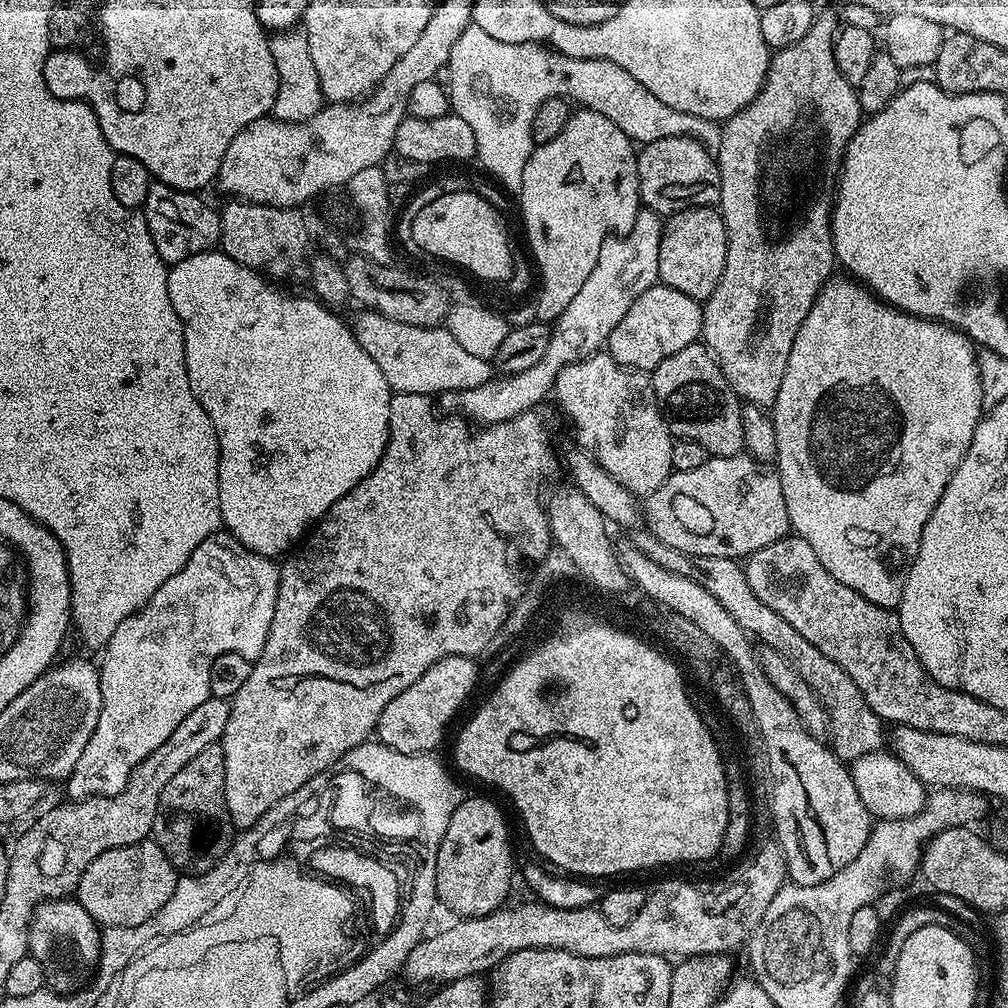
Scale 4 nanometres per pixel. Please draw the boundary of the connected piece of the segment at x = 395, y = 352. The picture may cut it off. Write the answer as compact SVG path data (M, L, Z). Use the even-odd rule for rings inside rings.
M364 310L359 314L361 316L356 321L351 321L352 333L358 346L362 346L362 350L374 358L393 393L405 392L436 398L443 392L472 390L494 377L492 361L467 353L446 326L423 328L386 318L377 312Z

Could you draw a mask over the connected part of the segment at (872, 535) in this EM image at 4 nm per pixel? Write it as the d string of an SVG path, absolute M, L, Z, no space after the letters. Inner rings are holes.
M829 279L820 289L816 301L810 306L810 314L806 314L794 338L794 346L790 346L790 362L786 362L786 374L782 374L782 386L778 386L778 398L770 409L776 431L774 464L782 482L791 531L810 542L810 550L818 554L818 562L822 562L822 566L826 566L826 570L842 582L842 586L850 586L850 590L862 594L862 598L874 602L874 606L896 610L900 607L902 586L906 586L906 574L918 554L922 530L930 514L934 514L934 506L938 506L938 498L942 498L946 482L950 482L954 470L962 462L985 411L978 348L957 328L950 328L939 320L925 320L922 316L902 312L884 303L855 279L836 279Z

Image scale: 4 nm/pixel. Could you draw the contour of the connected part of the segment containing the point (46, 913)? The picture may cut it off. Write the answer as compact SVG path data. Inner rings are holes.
M75 898L46 900L32 909L28 922L28 950L44 966L49 989L71 994L89 983L100 963L101 925L83 909ZM89 975L89 976L88 976Z

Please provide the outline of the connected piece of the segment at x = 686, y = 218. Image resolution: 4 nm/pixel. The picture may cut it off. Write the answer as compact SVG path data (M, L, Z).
M715 207L687 208L667 217L662 246L658 246L659 283L682 290L690 298L704 302L714 294L726 266L728 235L724 219Z

